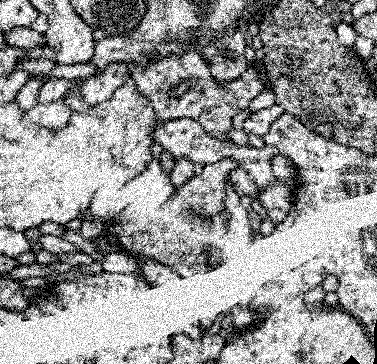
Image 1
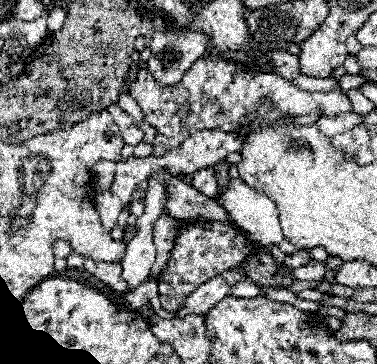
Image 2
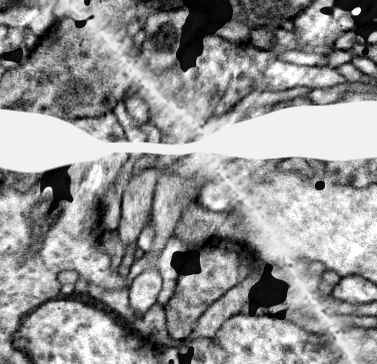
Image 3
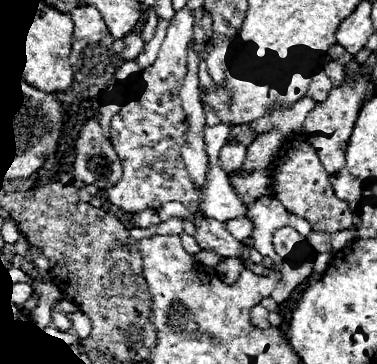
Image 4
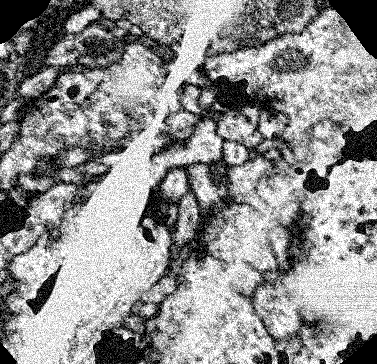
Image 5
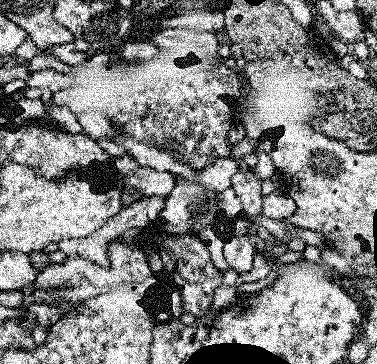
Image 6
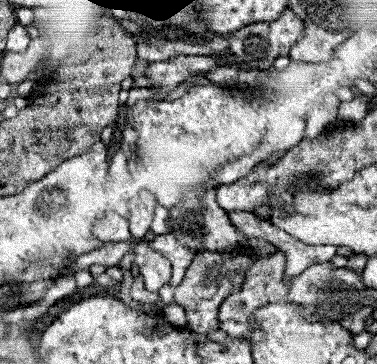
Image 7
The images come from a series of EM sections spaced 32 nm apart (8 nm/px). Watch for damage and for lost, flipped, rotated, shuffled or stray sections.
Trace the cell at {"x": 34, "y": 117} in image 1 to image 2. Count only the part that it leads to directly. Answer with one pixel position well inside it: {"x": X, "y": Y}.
{"x": 331, "y": 125}

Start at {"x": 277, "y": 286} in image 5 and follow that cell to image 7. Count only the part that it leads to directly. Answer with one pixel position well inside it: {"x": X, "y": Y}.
{"x": 233, "y": 359}

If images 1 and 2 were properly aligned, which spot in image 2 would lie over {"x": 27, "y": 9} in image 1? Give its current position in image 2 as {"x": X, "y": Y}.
{"x": 367, "y": 29}

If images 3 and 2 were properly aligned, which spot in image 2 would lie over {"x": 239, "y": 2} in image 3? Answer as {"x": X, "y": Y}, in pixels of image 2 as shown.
{"x": 245, "y": 25}

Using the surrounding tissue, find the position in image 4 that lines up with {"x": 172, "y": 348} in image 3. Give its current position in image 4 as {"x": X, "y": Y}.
{"x": 358, "y": 232}

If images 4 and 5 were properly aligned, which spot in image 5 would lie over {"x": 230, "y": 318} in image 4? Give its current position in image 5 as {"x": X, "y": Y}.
{"x": 314, "y": 104}

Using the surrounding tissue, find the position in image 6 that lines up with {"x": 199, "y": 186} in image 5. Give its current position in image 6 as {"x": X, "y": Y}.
{"x": 179, "y": 201}

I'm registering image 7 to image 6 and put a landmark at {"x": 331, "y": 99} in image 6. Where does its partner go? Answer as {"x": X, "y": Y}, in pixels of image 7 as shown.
{"x": 36, "y": 138}

